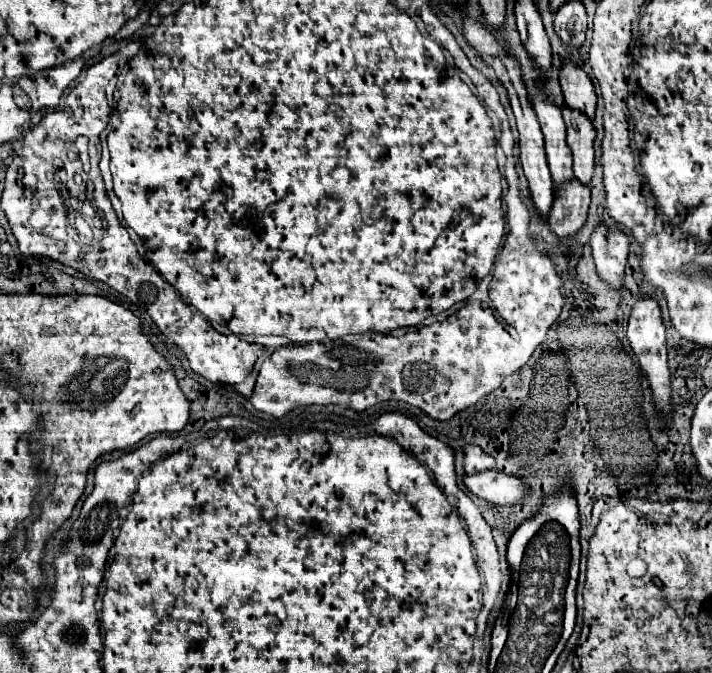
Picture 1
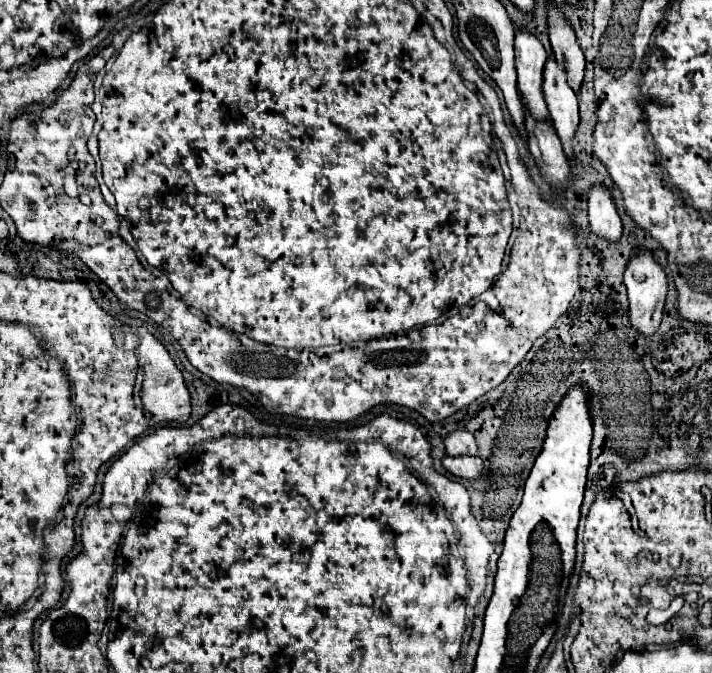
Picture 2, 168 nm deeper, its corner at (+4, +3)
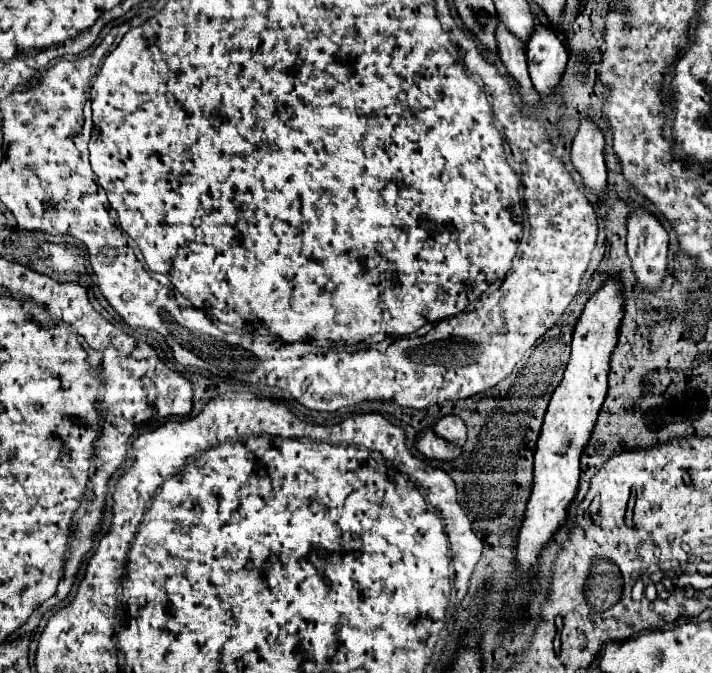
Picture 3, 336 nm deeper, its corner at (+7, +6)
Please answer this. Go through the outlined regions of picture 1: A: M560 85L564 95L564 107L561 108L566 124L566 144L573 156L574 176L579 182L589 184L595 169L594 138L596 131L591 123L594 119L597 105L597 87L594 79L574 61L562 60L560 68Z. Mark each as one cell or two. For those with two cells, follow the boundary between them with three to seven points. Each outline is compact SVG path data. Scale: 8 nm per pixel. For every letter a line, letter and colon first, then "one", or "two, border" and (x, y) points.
A: two, border (564, 106), (579, 110), (591, 119)

